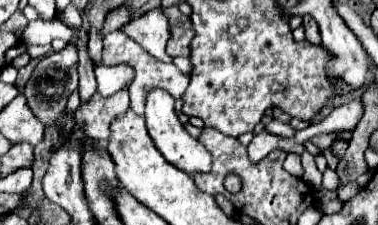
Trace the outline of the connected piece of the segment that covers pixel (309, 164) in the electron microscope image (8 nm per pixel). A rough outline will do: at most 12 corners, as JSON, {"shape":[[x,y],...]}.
{"shape":[[304,151],[300,157],[302,179],[313,188],[320,187],[322,173],[314,156]]}

